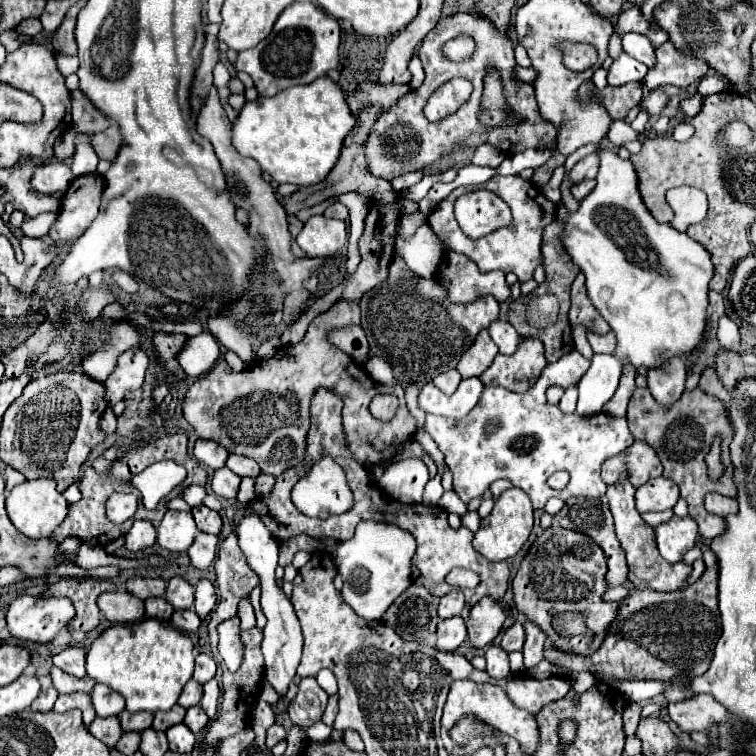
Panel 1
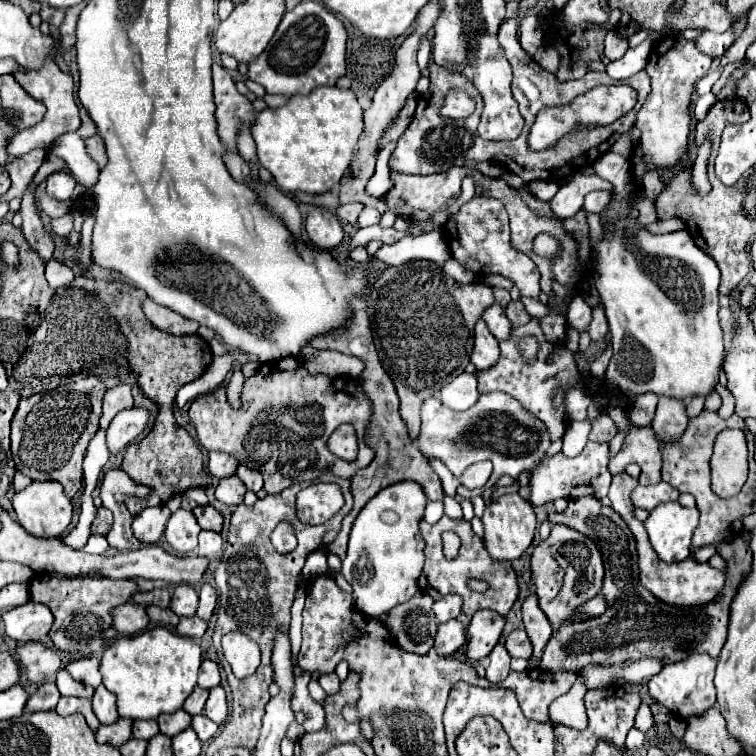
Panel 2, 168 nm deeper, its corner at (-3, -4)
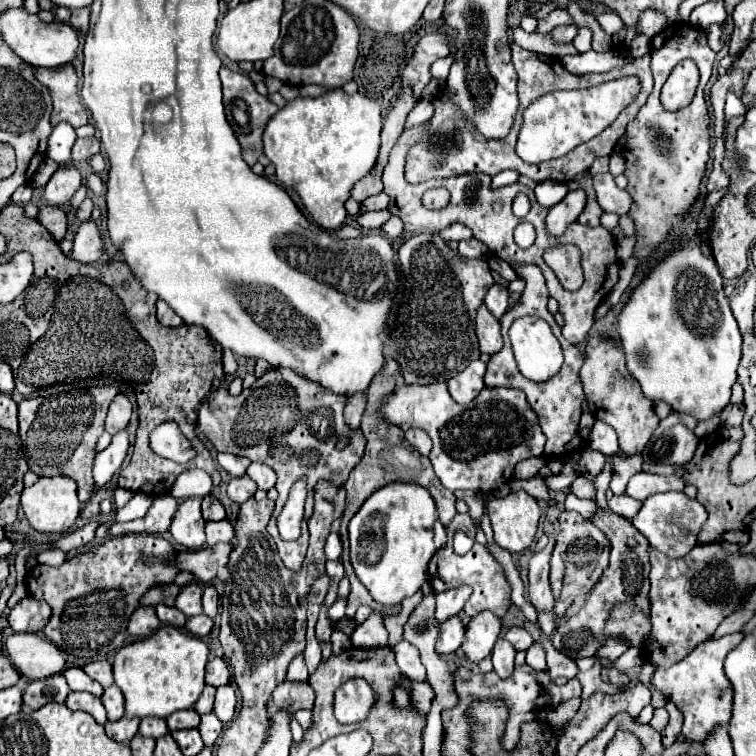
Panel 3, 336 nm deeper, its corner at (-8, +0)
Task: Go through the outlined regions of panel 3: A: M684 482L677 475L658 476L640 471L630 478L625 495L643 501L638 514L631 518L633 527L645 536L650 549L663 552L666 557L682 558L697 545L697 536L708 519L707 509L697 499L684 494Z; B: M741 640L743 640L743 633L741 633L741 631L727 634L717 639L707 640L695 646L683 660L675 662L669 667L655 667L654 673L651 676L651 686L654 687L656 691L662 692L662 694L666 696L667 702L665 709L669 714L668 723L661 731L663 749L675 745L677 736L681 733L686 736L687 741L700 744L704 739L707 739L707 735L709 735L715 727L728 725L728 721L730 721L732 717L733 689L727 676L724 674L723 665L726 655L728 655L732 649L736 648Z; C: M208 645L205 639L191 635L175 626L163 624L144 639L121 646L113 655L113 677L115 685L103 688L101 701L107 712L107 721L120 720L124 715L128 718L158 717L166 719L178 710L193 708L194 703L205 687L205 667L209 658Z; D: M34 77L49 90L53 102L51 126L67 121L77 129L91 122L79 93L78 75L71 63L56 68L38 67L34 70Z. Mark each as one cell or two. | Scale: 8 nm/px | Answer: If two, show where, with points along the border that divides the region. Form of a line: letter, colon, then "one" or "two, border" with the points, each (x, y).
A: two, border (683, 491), (671, 490), (654, 493), (643, 501)
B: two, border (667, 701), (671, 701), (682, 715), (681, 732)
C: two, border (115, 684), (124, 698), (125, 714)
D: one

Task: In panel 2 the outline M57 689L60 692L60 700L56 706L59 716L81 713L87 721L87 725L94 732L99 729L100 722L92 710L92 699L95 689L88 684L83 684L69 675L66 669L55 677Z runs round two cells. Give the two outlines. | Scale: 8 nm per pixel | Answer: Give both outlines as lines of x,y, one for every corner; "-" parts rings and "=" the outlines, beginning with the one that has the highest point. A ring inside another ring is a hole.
61,669
58,675
56,675
55,683
60,692
60,697
68,696
93,699
95,689
88,686
88,684
83,684
72,678
66,669
=
60,697
56,706
56,712
59,716
68,716
70,714
81,713
87,721
87,725
94,732
99,729
100,722
97,715
92,710
92,699
80,697

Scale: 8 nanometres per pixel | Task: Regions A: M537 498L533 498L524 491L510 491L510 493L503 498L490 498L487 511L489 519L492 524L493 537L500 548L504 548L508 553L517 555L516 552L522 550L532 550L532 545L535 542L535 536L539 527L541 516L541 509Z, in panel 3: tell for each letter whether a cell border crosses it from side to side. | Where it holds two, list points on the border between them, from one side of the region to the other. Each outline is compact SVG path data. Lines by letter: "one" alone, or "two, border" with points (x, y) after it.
A: one

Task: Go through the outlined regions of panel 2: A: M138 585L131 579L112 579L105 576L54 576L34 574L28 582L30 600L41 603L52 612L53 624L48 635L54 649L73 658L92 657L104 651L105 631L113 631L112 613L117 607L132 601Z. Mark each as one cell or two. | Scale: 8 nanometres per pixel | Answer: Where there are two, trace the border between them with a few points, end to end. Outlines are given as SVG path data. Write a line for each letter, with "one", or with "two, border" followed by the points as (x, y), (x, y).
A: one

